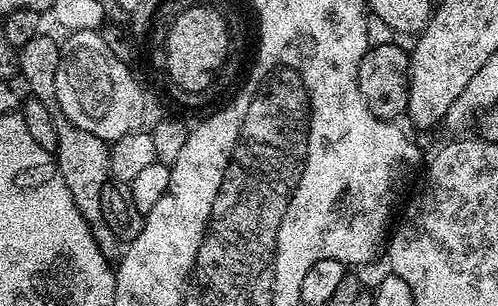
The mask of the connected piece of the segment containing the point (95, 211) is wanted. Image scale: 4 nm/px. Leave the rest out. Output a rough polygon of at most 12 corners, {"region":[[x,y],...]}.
{"region":[[53,112],[56,166],[102,255],[122,243],[102,215],[109,142]]}

